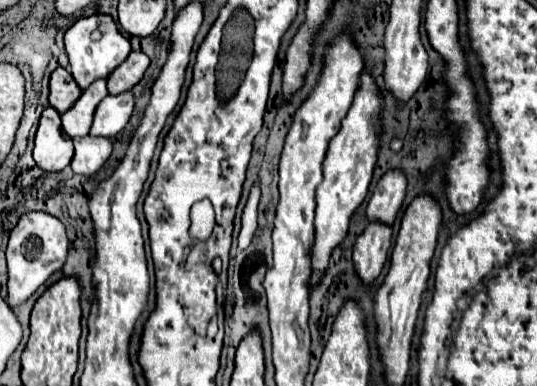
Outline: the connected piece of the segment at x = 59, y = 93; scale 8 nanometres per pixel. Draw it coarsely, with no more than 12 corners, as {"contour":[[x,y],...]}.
{"contour":[[66,68],[50,76],[50,106],[64,114],[80,88]]}

